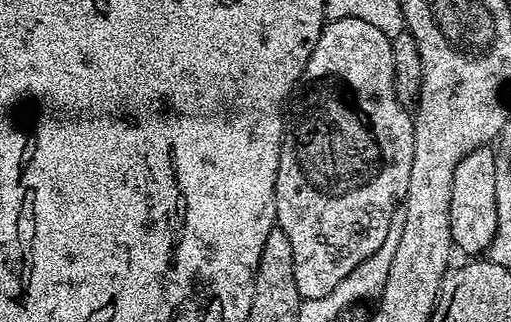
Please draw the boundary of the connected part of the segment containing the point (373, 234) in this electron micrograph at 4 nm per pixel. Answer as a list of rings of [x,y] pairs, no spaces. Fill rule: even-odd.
[[[333,18],[325,21],[324,30],[318,36],[318,44],[314,44],[314,52],[310,56],[310,60],[306,64],[304,74],[300,77],[298,85],[293,89],[290,95],[290,101],[286,106],[286,121],[284,124],[284,142],[280,145],[280,163],[278,164],[278,176],[276,177],[276,226],[282,232],[286,232],[286,237],[290,240],[290,252],[294,252],[294,284],[298,288],[301,299],[305,298],[325,298],[330,292],[334,292],[334,287],[340,283],[345,276],[350,276],[350,272],[354,272],[354,268],[358,268],[358,264],[362,264],[362,260],[366,260],[366,256],[372,256],[378,250],[382,240],[386,240],[386,232],[390,232],[390,220],[394,216],[394,212],[401,209],[404,197],[408,191],[410,184],[410,164],[414,164],[414,128],[416,127],[413,115],[410,113],[409,107],[403,106],[398,100],[398,96],[394,92],[394,56],[392,55],[392,38],[389,35],[378,32],[378,28],[374,28],[374,24],[366,24],[366,20],[354,20],[353,18]]]

